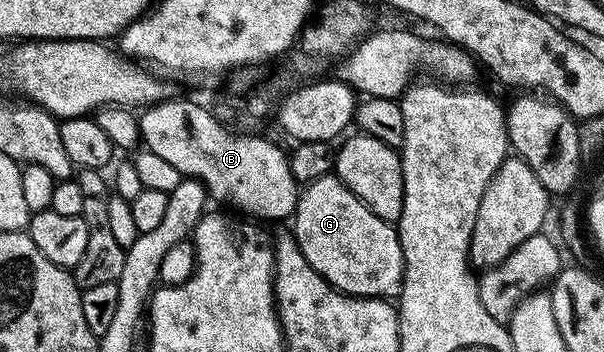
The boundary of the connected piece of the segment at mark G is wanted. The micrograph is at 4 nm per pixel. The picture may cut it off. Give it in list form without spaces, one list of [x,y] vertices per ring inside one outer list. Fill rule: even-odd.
[[[327,175],[305,182],[298,195],[292,223],[294,238],[300,251],[304,251],[304,259],[308,259],[311,267],[332,287],[353,297],[394,299],[402,292],[404,251],[400,247],[397,228],[373,213],[338,176]]]

